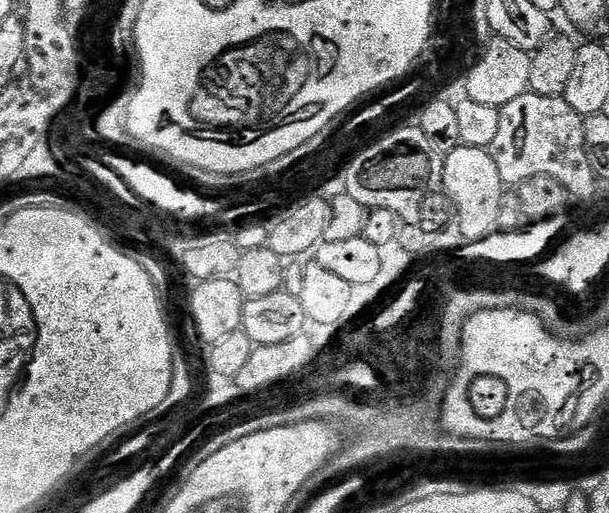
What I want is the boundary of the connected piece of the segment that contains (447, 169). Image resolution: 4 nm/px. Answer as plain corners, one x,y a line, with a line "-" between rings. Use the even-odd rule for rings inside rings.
464,146
452,149
452,153
448,153
442,160
442,176
446,196
451,201
456,223
458,219
463,240
477,241
495,234
500,227
498,218
502,215
504,184
500,181
496,161
492,161
489,150

